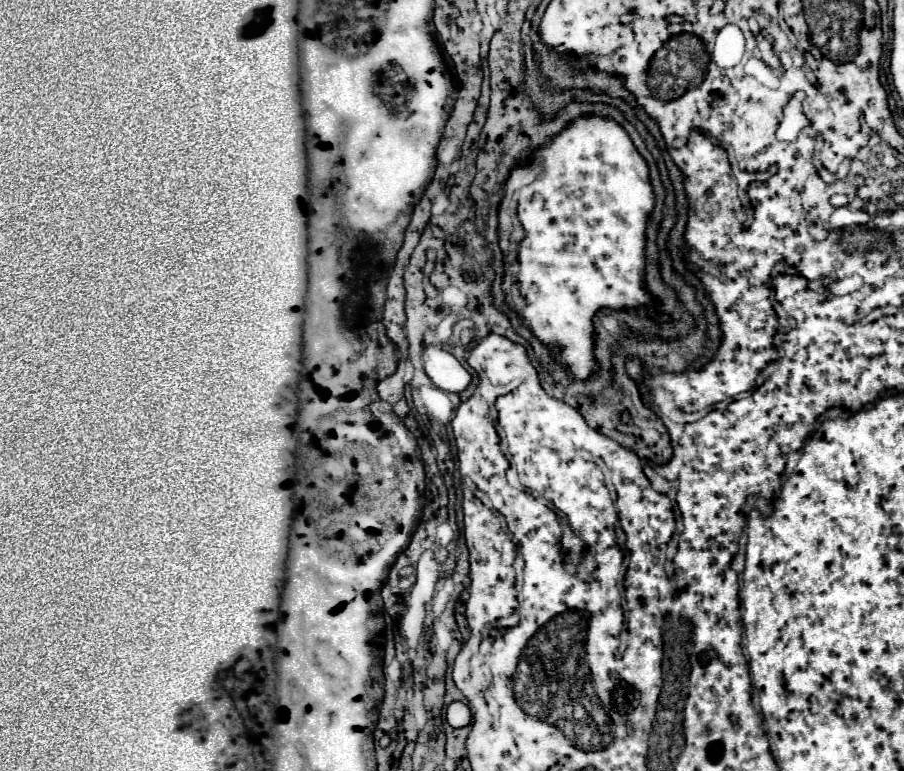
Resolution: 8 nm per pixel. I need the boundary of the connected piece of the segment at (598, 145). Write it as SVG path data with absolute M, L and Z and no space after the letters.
M580 117L576 119L574 125L570 125L564 133L554 137L546 147L538 149L536 155L532 157L532 163L526 167L516 167L506 181L504 187L504 199L500 203L498 219L500 219L500 249L504 251L504 263L506 263L506 275L502 281L502 289L506 293L508 305L524 317L532 333L548 347L556 347L556 359L562 361L576 379L588 379L596 371L596 361L594 361L594 345L592 345L592 317L598 309L610 307L610 309L624 309L624 307L638 307L638 305L650 305L652 297L644 289L644 231L646 231L646 219L648 213L654 209L654 191L648 183L648 165L640 157L640 153L634 149L632 139L628 133L616 125L614 121L602 119L602 117Z

